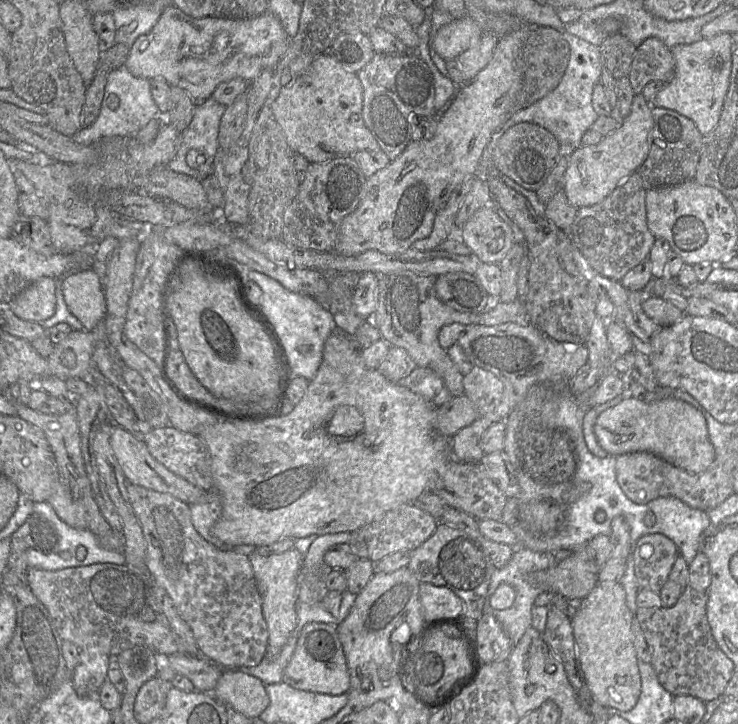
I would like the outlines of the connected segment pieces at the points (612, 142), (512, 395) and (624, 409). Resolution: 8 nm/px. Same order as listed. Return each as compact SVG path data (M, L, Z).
M637 94L634 112L624 118L614 133L605 136L596 145L581 145L572 152L564 175L564 192L573 206L582 208L602 202L617 186L638 171L650 152L654 128L652 110L653 105L644 94Z
M459 322L444 325L438 333L439 344L446 350L452 345L460 345L473 363L493 372L504 384L504 393L498 407L491 413L480 416L471 425L462 428L449 438L450 456L463 462L481 462L485 454L481 448L481 438L484 432L494 423L505 422L510 412L527 396L529 389L535 384L548 384L553 387L567 387L576 376L578 370L588 361L589 351L586 344L571 344L560 342L545 336L531 323L513 323L485 326L476 323L462 324Z
M633 396L627 397L597 417L594 433L608 454L618 456L646 451L693 474L707 470L715 459L705 418L692 405L676 398L645 402Z

